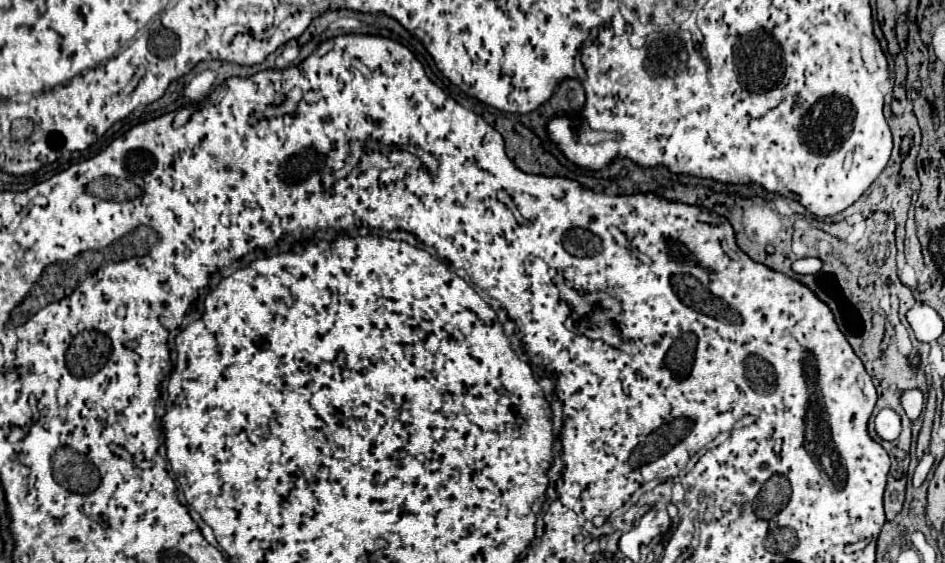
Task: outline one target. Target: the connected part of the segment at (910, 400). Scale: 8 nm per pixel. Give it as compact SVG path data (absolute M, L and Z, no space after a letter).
M912 389L912 391L906 391L902 395L902 407L908 415L910 421L916 421L924 409L924 395L920 389Z

